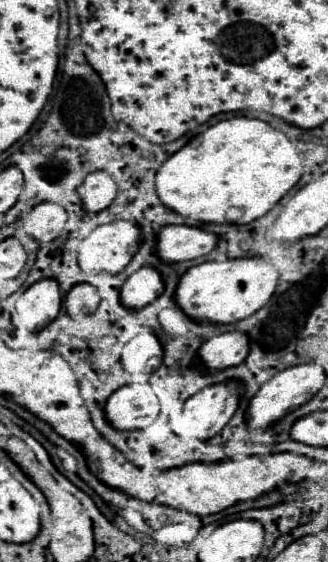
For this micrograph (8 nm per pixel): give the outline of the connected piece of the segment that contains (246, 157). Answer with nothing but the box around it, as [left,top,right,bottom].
[155,117,303,223]

